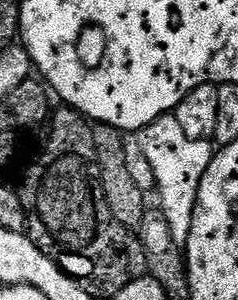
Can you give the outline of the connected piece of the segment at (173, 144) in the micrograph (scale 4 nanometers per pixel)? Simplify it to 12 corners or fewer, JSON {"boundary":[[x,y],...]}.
{"boundary":[[173,115],[137,134],[172,237],[192,231],[198,188],[216,156]]}

